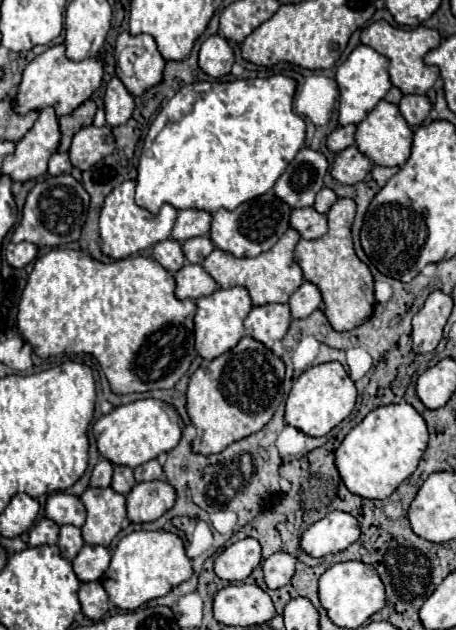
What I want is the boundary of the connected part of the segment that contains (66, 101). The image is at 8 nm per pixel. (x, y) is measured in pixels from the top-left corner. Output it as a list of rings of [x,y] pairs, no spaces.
[[[52,45],[44,53],[36,55],[24,69],[22,83],[20,83],[20,93],[16,97],[16,111],[18,113],[28,113],[30,109],[42,109],[46,105],[52,105],[56,109],[56,115],[68,115],[72,113],[78,105],[88,101],[92,93],[100,87],[102,77],[104,77],[104,51],[100,55],[82,59],[82,61],[72,61],[66,57],[66,45]]]

